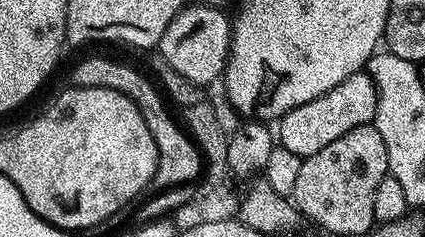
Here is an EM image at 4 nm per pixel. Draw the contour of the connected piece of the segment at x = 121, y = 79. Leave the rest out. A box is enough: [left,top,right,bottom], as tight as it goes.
[73,57,204,190]

